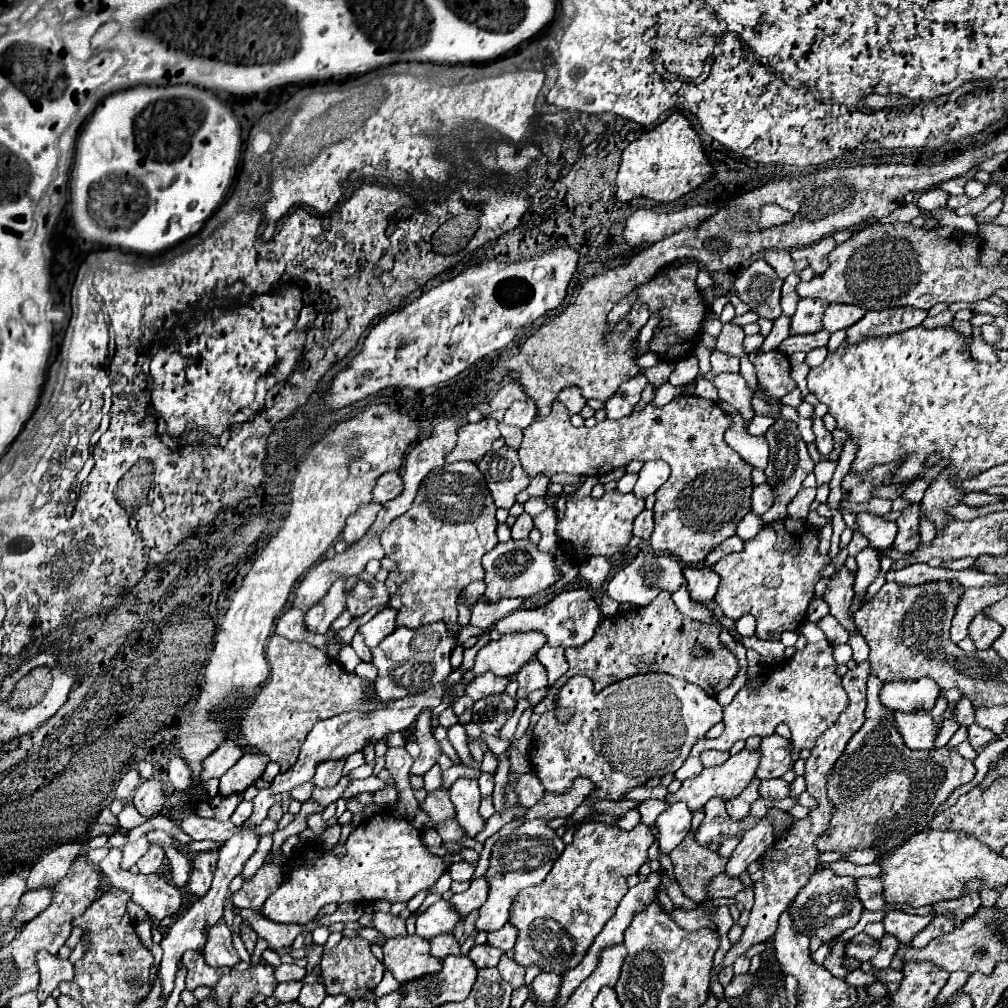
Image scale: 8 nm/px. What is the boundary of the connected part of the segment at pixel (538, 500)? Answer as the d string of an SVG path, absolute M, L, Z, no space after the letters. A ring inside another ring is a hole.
M534 497L534 499L526 501L524 507L526 507L526 511L528 511L532 517L536 517L536 515L540 515L540 513L548 507L548 503L546 503L546 497Z

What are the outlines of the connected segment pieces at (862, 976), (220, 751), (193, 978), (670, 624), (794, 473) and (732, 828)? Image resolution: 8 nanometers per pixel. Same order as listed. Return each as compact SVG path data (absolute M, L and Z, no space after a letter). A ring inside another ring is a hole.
M858 968L850 972L845 977L845 981L856 988L867 987L875 981L875 977L872 974L863 972L861 968Z
M226 741L224 745L220 745L220 747L204 761L202 779L212 779L212 777L224 775L242 755L244 755L244 747L242 747L242 745L238 745L238 743L234 743L234 741Z
M186 951L186 953L182 955L182 961L184 961L186 969L188 969L186 989L190 989L190 991L194 991L194 989L200 987L200 985L212 987L226 971L230 971L230 969L210 967L198 951Z
M660 593L660 597L656 597L656 601L652 601L646 607L636 607L636 609L630 609L630 611L618 611L612 617L604 617L600 627L596 629L596 635L588 643L584 643L582 647L568 647L566 649L566 661L570 665L574 665L572 673L568 673L568 675L584 673L586 677L590 677L594 681L596 687L608 687L608 685L612 685L612 683L616 683L620 679L632 677L632 675L658 671L658 673L668 673L668 675L686 679L688 683L696 683L702 689L706 689L708 695L716 697L722 689L726 689L732 683L732 679L738 673L736 657L728 649L724 649L720 639L718 639L720 631L722 631L722 625L718 625L718 623L698 623L694 619L684 617L676 609L676 605L670 599L670 595L668 593ZM696 647L706 649L706 657L704 659L702 657L694 657L694 649Z
M776 419L774 425L766 431L764 437L766 437L768 447L770 447L770 461L768 461L768 467L766 467L764 473L766 473L768 483L774 487L778 497L776 497L776 503L772 505L772 509L768 509L762 515L762 521L772 523L772 521L780 521L780 519L786 517L786 507L796 497L796 493L800 491L802 481L812 473L814 461L808 455L808 449L806 449L806 443L804 443L804 439L802 439L802 435L798 431L798 425L792 423L792 421Z
M716 797L716 799L710 799L706 805L706 817L704 817L700 829L696 831L696 841L704 847L708 843L722 843L730 835L742 835L756 823L758 823L758 819L752 819L752 817L746 817L742 821L730 819L726 815L724 801Z

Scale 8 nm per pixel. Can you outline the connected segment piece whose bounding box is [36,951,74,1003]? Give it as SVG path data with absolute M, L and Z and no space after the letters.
M40 951L36 955L38 969L40 969L40 987L38 987L38 1001L42 1003L62 981L72 981L74 967L66 959L58 959L56 955L50 955L46 951Z

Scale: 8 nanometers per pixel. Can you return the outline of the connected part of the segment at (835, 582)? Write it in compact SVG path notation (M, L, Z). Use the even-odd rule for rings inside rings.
M840 567L836 571L836 575L830 579L830 583L826 585L826 593L824 593L824 601L830 605L830 615L838 619L838 623L846 629L846 631L858 631L854 625L854 617L848 613L852 597L854 593L854 573L848 571L848 567Z

